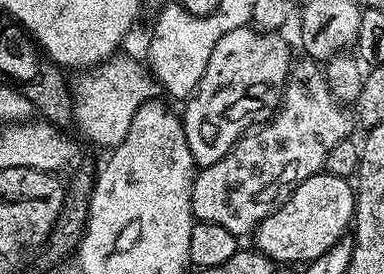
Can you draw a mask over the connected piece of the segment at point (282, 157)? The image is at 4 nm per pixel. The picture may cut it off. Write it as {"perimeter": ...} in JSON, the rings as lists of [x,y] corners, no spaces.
{"perimeter":[[[301,57],[298,63],[296,60],[289,68],[289,80],[285,82],[281,105],[273,118],[246,131],[224,157],[215,161],[215,165],[200,168],[196,172],[191,193],[194,220],[223,225],[223,229],[238,237],[252,236],[261,222],[271,213],[275,213],[275,209],[279,209],[279,205],[283,205],[283,201],[291,197],[291,193],[300,183],[324,168],[327,153],[331,153],[331,149],[335,149],[339,141],[354,134],[354,116],[350,112],[349,116],[345,111],[348,110],[337,102],[327,85],[322,64],[308,57]]]}

